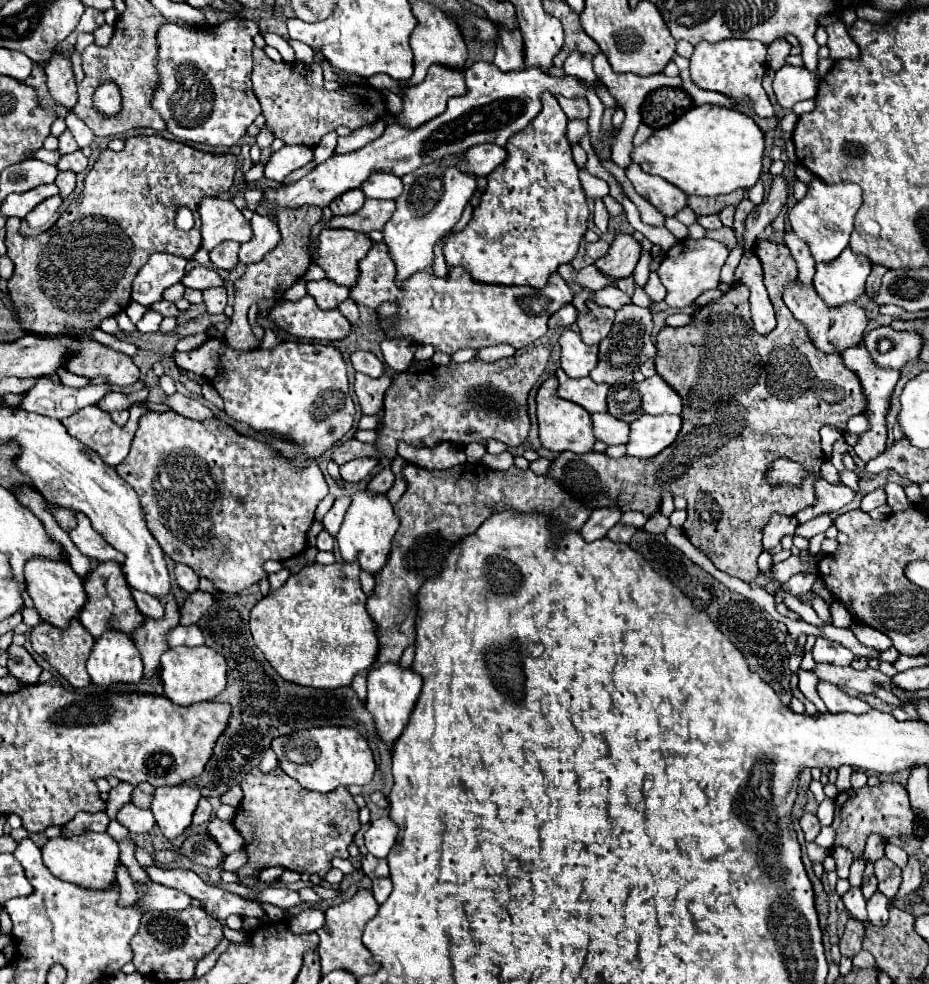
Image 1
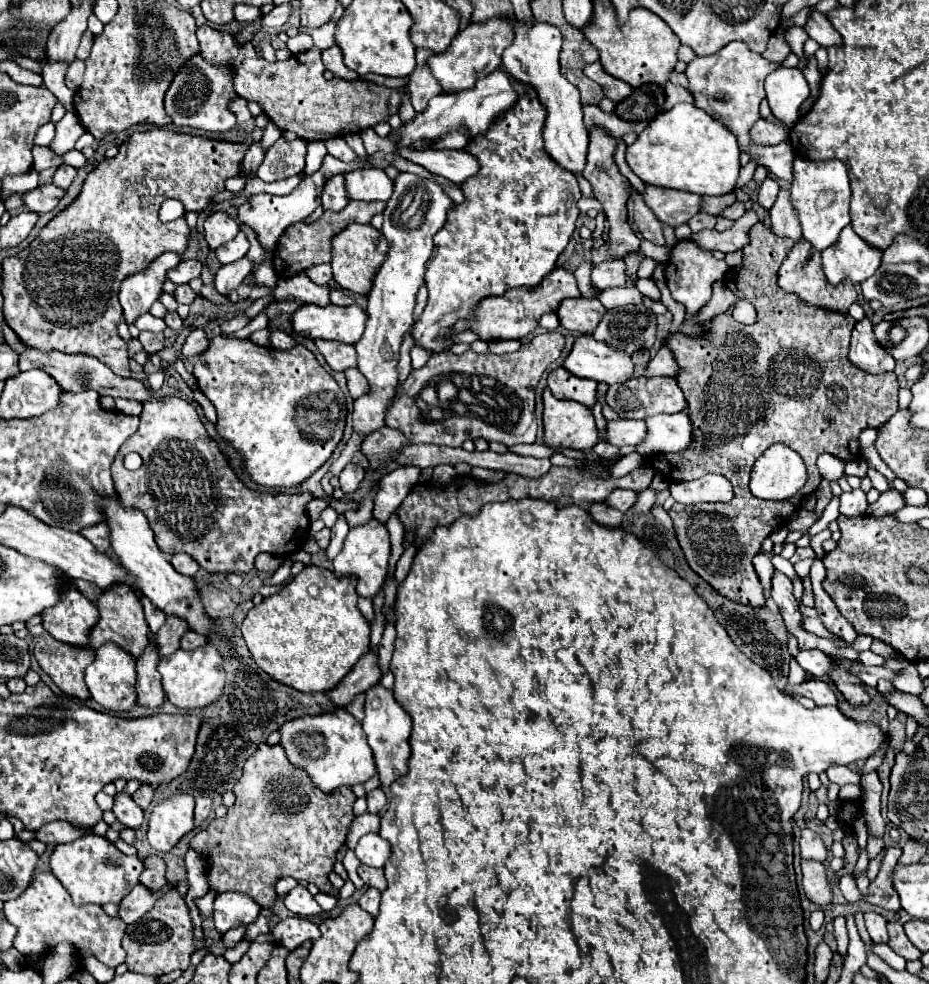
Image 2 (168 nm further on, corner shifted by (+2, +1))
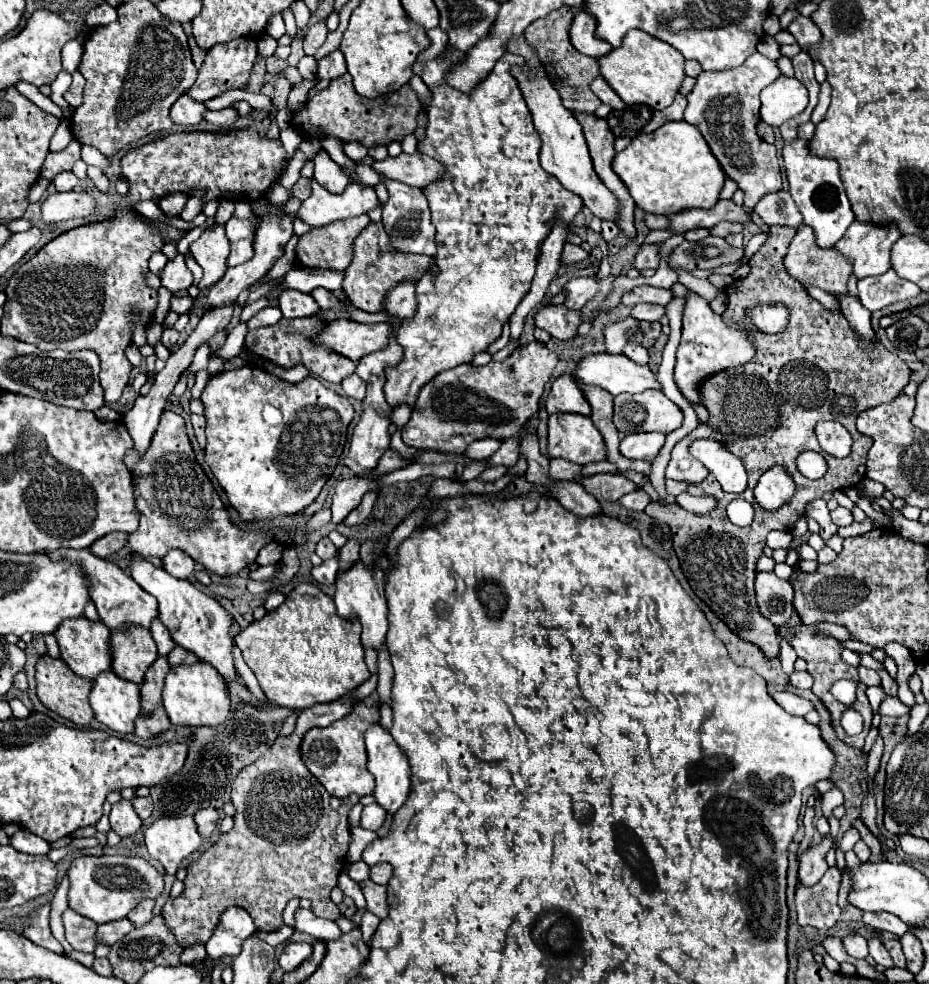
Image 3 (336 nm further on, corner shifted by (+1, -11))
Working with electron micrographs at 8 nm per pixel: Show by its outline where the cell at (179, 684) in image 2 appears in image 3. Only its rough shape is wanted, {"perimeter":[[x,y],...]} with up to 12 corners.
{"perimeter":[[195,662],[169,670],[163,706],[175,726],[219,726],[223,676]]}

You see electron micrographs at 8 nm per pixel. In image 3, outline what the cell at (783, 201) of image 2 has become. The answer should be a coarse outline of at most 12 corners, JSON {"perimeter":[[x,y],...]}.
{"perimeter":[[787,190],[763,196],[753,210],[765,224],[797,228],[803,216]]}

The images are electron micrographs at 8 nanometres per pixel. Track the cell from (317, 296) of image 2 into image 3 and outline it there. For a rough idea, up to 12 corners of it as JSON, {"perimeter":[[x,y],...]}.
{"perimeter":[[289,288],[279,294],[283,318],[321,312],[311,294]]}

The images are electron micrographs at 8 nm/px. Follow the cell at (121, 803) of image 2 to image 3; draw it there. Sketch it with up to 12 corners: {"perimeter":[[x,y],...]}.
{"perimeter":[[129,800],[111,808],[109,824],[123,838],[139,830],[141,818]]}

